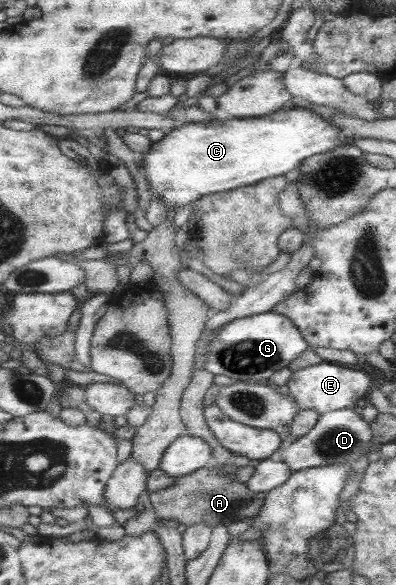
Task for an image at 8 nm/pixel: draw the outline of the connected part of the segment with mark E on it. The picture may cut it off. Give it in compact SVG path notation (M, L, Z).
M322 361L293 371L285 387L289 390L289 396L299 410L310 409L319 413L319 416L336 409L358 410L355 401L362 394L367 395L368 390L376 386L374 379L371 378L372 372L375 372L375 369L367 366L359 368Z

